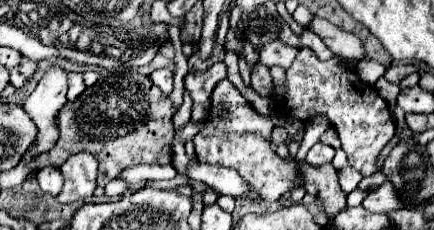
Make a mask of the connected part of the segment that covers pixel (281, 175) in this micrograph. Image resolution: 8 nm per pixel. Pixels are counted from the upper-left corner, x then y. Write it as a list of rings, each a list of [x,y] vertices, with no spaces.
[[[225,78],[215,86],[211,94],[209,116],[201,122],[201,130],[193,138],[197,160],[201,164],[215,164],[237,170],[263,200],[275,202],[295,186],[315,184],[319,190],[319,198],[325,202],[325,210],[329,214],[337,214],[339,210],[343,210],[347,206],[347,196],[339,186],[335,166],[309,166],[307,162],[297,162],[291,156],[281,158],[271,146],[271,130],[273,124],[267,122],[267,116],[259,114],[243,98],[243,94]]]

